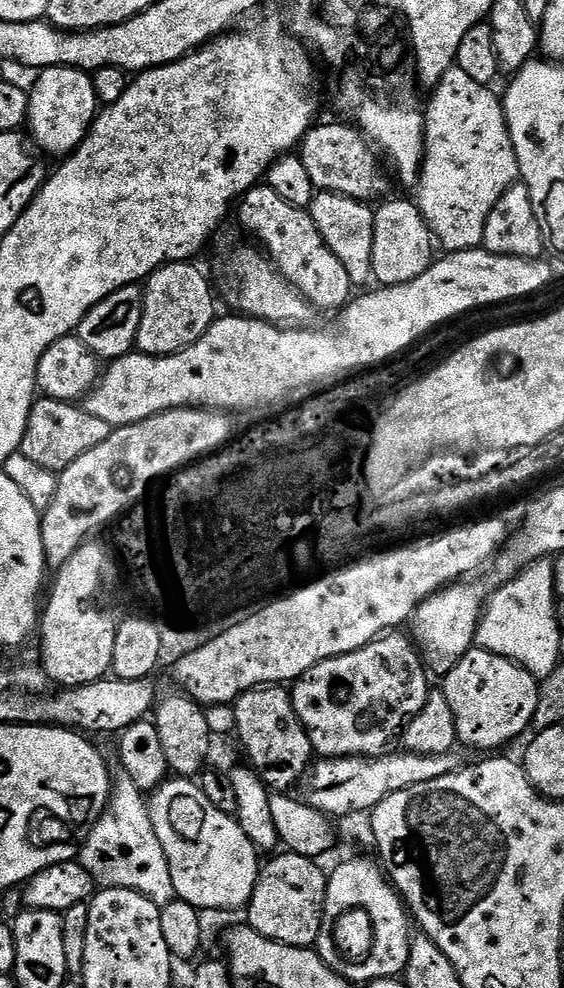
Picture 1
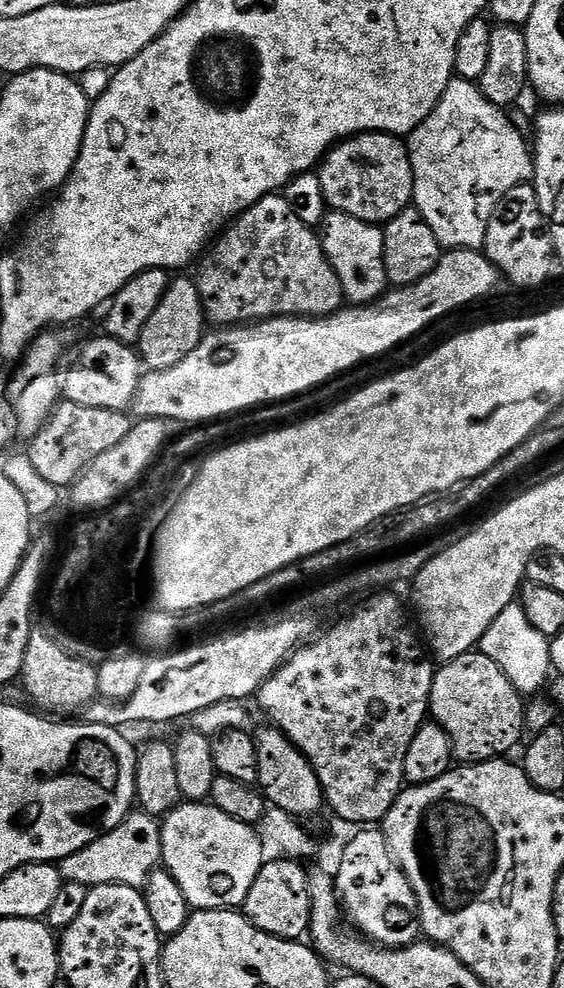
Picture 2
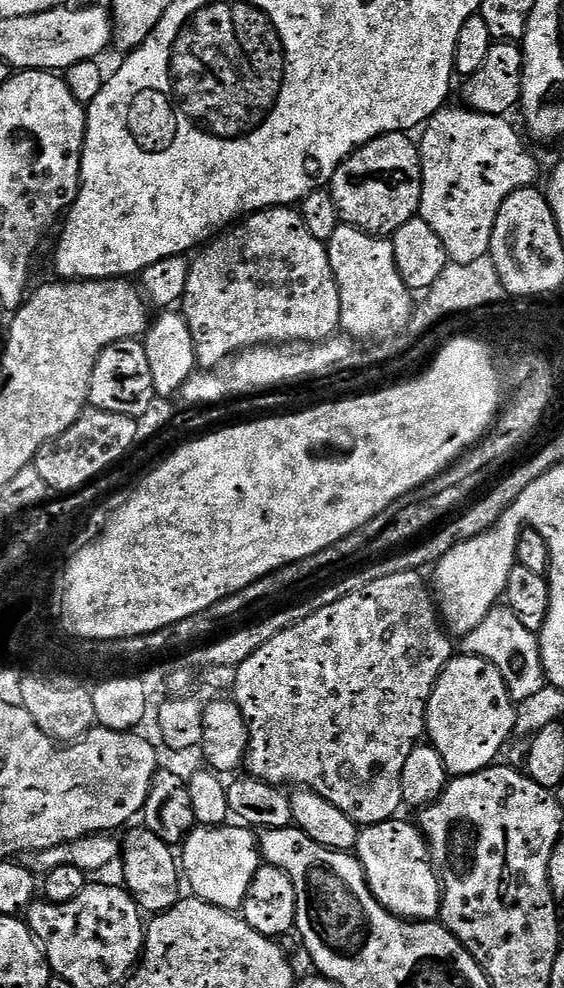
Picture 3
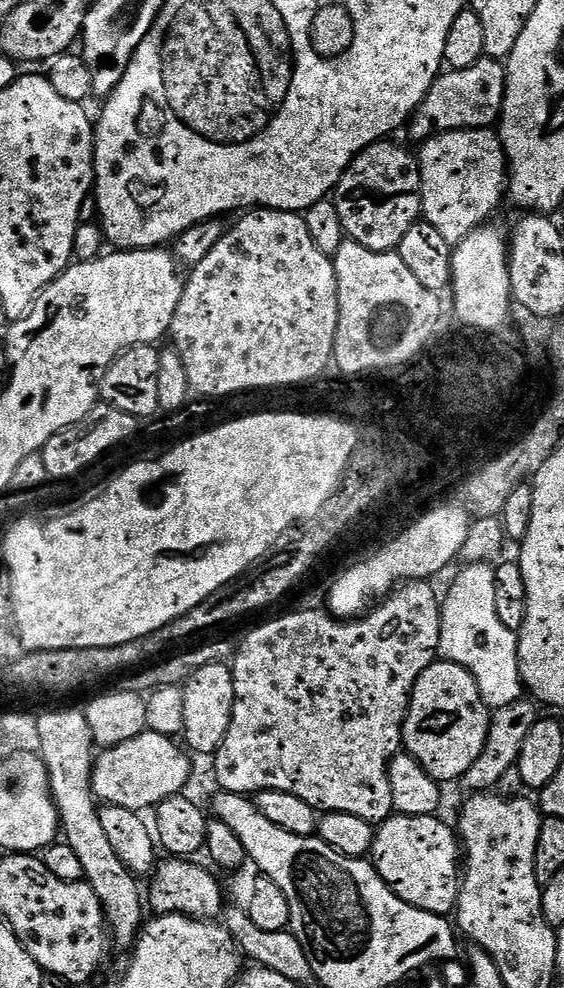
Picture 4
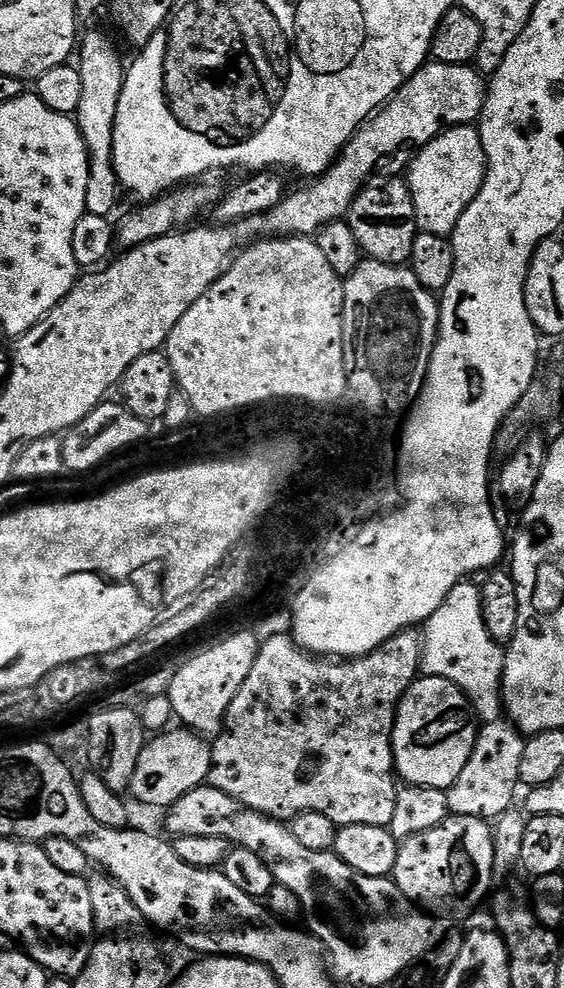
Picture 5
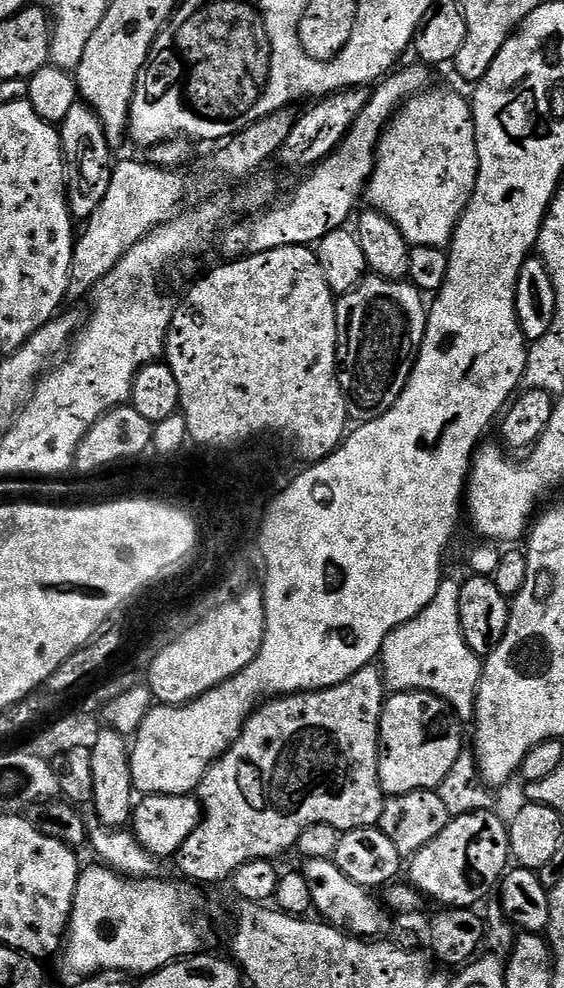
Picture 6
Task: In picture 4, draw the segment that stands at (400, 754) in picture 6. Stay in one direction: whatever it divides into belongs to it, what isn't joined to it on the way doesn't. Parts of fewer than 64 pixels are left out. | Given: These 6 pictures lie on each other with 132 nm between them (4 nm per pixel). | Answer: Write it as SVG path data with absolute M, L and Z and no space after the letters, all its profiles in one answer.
M437 659L418 678L412 691L412 701L408 703L408 717L404 720L403 747L407 755L413 756L424 767L426 774L430 774L437 782L459 781L482 754L490 734L492 715L486 702L482 702L478 682L474 682L472 675L454 662Z

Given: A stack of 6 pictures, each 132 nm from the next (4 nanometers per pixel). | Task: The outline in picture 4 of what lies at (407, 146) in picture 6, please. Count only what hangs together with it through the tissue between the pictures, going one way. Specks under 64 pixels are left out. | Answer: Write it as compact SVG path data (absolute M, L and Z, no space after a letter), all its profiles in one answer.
M464 128L460 132L441 132L423 141L421 152L418 152L420 162L420 206L423 219L446 242L453 246L460 245L473 230L487 225L492 211L500 204L500 199L506 196L506 157L500 144L499 135L492 128Z

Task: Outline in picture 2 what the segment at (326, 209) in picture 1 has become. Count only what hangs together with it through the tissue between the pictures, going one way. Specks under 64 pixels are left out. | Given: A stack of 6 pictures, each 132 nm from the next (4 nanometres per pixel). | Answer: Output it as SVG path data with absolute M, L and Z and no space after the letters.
M329 211L322 225L324 253L338 274L338 282L349 305L370 304L389 291L390 285L384 261L384 230L379 224L371 224L362 218L354 218L345 212Z

